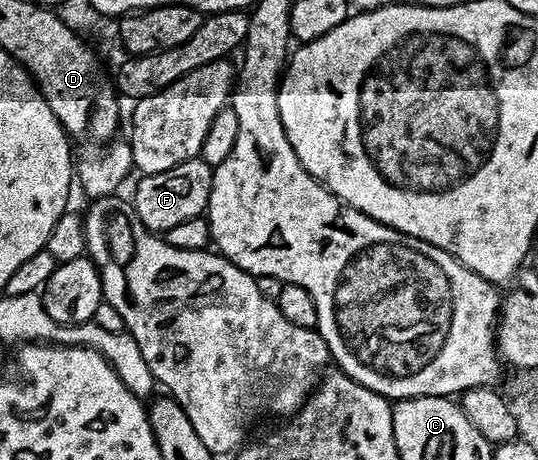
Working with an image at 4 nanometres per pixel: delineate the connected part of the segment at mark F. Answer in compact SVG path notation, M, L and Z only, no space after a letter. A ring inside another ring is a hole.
M198 157L183 161L175 165L175 169L167 169L163 173L141 175L138 180L131 200L137 220L151 232L164 233L175 229L175 225L183 221L198 218L208 208L213 184L213 168Z

